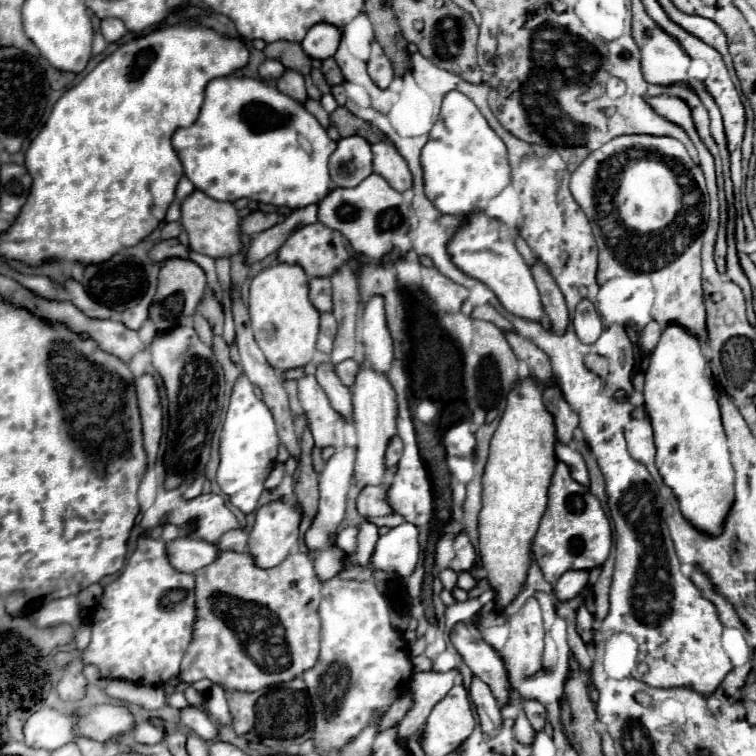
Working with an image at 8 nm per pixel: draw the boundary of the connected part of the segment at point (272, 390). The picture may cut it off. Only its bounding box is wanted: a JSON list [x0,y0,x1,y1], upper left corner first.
[232,288,300,458]

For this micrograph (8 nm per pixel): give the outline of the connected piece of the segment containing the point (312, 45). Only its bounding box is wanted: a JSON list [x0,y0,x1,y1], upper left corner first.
[302,22,342,60]

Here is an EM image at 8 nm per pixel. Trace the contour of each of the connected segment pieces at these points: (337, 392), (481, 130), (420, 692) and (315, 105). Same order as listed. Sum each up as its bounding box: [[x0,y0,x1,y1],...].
[[316,362,354,424],[422,92,510,216],[398,672,460,742],[306,98,330,128]]

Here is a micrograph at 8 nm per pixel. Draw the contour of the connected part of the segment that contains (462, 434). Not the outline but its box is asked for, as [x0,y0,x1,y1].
[444,424,476,458]

